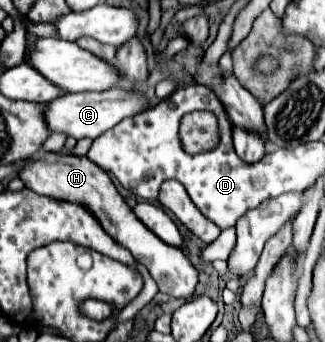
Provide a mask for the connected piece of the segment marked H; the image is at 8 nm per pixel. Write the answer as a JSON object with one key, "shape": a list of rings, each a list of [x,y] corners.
{"shape":[[[47,153],[39,161],[33,161],[23,167],[19,173],[21,181],[25,187],[39,195],[53,197],[57,201],[73,201],[85,209],[89,209],[101,227],[111,235],[119,245],[131,251],[131,255],[147,267],[151,277],[155,279],[157,287],[161,293],[167,293],[171,297],[189,297],[195,291],[197,285],[197,271],[185,257],[185,253],[173,245],[167,245],[161,241],[155,233],[151,233],[131,211],[131,207],[125,203],[125,199],[119,195],[115,189],[113,181],[109,175],[97,167],[93,161],[87,157],[75,157],[75,155],[65,155],[65,153]]]}

